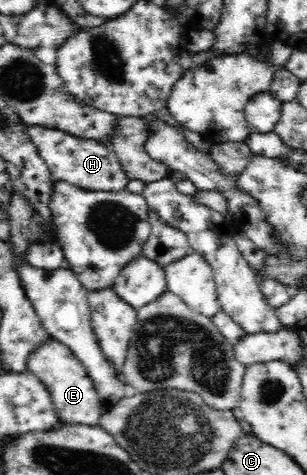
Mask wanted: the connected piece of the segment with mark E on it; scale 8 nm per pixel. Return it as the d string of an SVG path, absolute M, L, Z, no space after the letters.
M50 338L30 354L29 370L40 379L50 392L50 399L58 418L60 418L60 424L99 425L102 414L108 407L96 391L85 365L68 346L60 343L60 340L56 338Z

